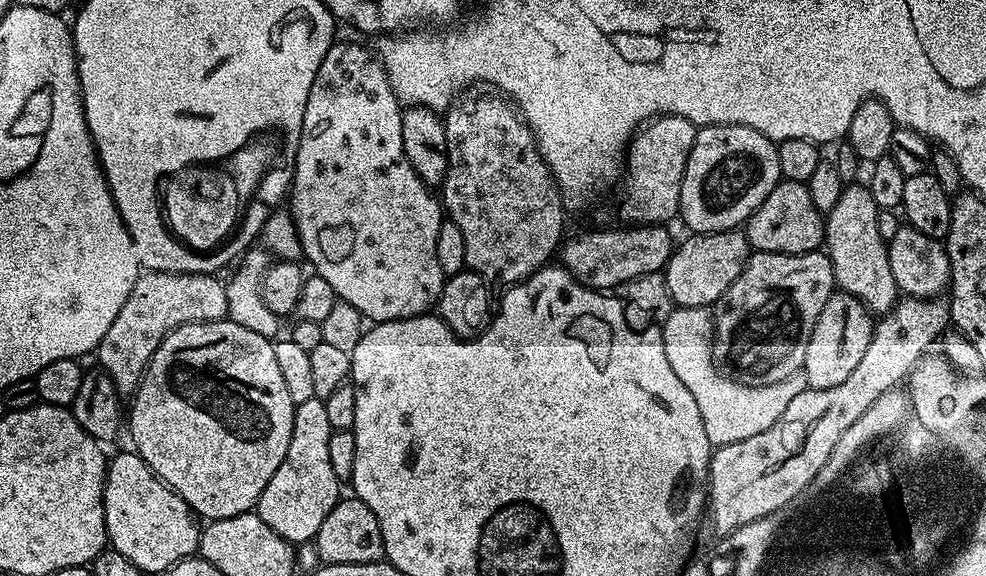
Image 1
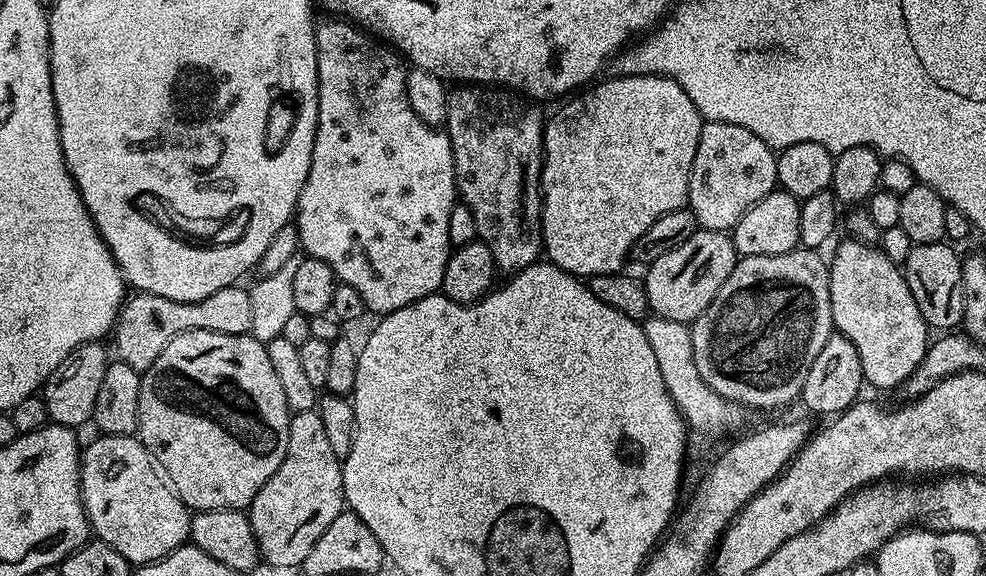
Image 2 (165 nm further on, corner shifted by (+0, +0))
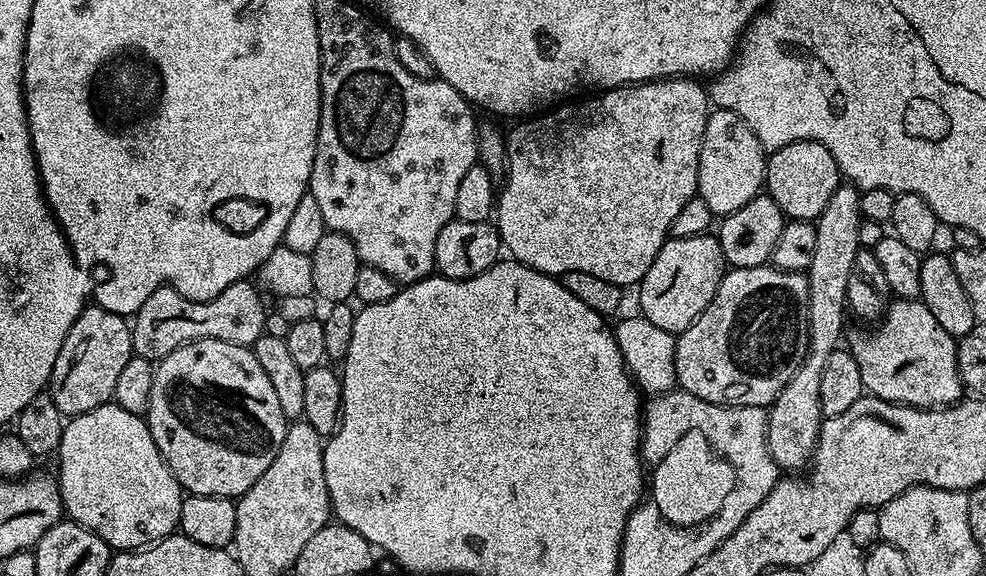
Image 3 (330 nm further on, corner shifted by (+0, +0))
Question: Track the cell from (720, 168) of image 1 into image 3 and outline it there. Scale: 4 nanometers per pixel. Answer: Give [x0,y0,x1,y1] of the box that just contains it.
[696,108,766,218]

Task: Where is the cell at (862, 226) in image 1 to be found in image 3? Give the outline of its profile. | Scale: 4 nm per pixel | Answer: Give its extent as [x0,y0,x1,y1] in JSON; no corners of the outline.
[846,299,966,408]

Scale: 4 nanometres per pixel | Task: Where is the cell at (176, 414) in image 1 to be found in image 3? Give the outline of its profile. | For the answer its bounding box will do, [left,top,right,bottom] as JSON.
[146,338,289,498]

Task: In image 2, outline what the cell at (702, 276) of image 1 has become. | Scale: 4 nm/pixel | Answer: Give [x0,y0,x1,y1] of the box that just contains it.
[642,228,738,325]

